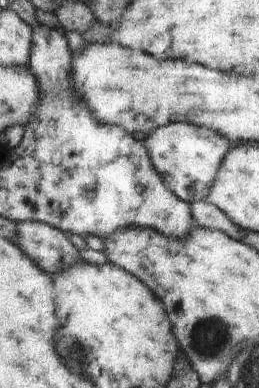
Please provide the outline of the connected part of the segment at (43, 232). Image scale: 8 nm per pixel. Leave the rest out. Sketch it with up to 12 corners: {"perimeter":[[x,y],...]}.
{"perimeter":[[16,222],[16,245],[46,274],[82,261],[59,228]]}

